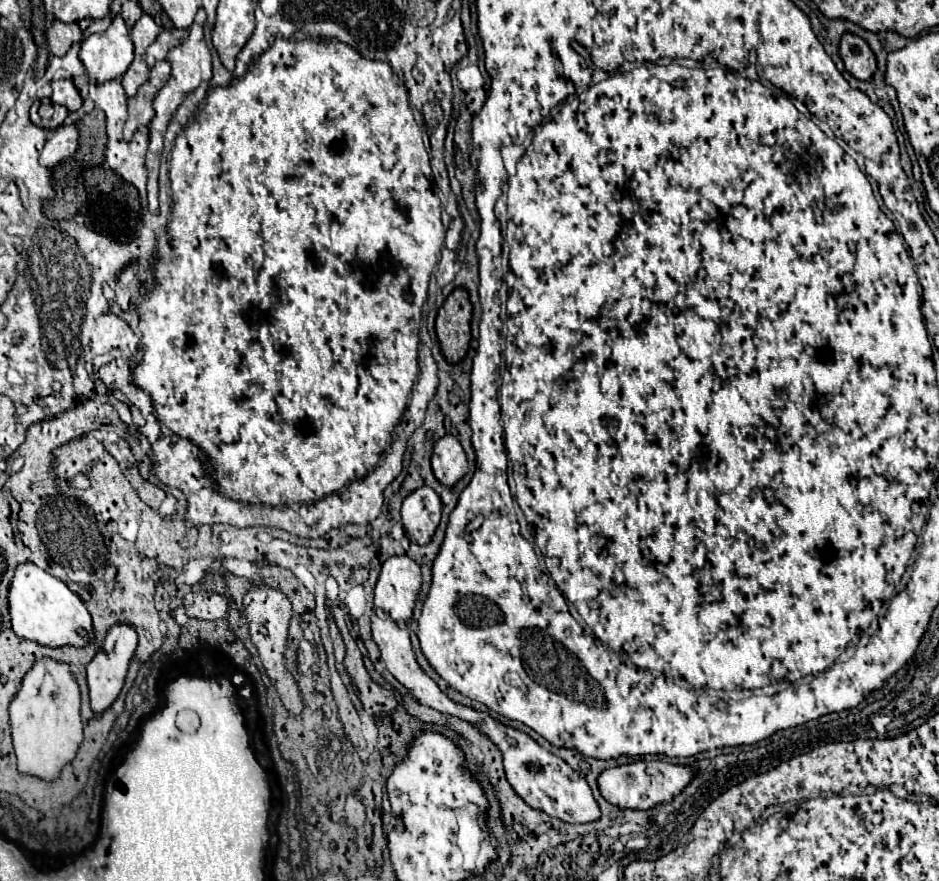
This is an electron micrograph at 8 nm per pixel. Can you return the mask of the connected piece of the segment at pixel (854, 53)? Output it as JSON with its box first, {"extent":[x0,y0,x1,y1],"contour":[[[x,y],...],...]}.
{"extent":[839,33,875,79],"contour":[[[845,33],[839,43],[839,57],[845,69],[857,79],[871,79],[875,71],[875,55],[869,45],[853,33]]]}

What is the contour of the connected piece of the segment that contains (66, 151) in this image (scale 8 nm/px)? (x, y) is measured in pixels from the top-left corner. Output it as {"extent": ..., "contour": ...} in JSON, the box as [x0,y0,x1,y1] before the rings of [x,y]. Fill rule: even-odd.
{"extent":[39,121,79,167],"contour":[[[65,121],[61,127],[49,133],[41,151],[39,163],[43,167],[55,167],[59,161],[71,157],[79,147],[79,129],[73,121]]]}

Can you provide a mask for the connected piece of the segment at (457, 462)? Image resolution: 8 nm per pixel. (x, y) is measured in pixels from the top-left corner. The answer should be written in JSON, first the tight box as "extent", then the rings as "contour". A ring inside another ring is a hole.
{"extent":[431,437,467,487],"contour":[[[441,437],[431,455],[431,467],[437,481],[445,487],[453,487],[467,473],[467,457],[457,437]]]}

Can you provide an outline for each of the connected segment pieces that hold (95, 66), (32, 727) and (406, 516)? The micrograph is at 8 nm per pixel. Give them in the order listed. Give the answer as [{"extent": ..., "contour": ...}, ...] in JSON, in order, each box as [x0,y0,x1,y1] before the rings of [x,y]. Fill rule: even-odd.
[{"extent":[79,17,133,83],"contour":[[[115,17],[107,31],[95,33],[95,35],[87,37],[81,43],[79,59],[85,65],[89,83],[107,83],[107,79],[119,79],[119,77],[123,77],[123,73],[127,71],[127,67],[133,61],[133,43],[129,39],[129,31],[127,31],[127,25],[123,23],[123,19]]]},{"extent":[9,659,83,781],"contour":[[[39,659],[25,675],[21,689],[9,705],[12,743],[19,773],[51,781],[57,779],[61,769],[75,759],[83,741],[79,705],[81,693],[69,667],[53,659]]]},{"extent":[401,487,441,545],"contour":[[[421,487],[405,497],[401,513],[407,537],[417,545],[427,545],[441,519],[441,499],[431,487]]]}]

